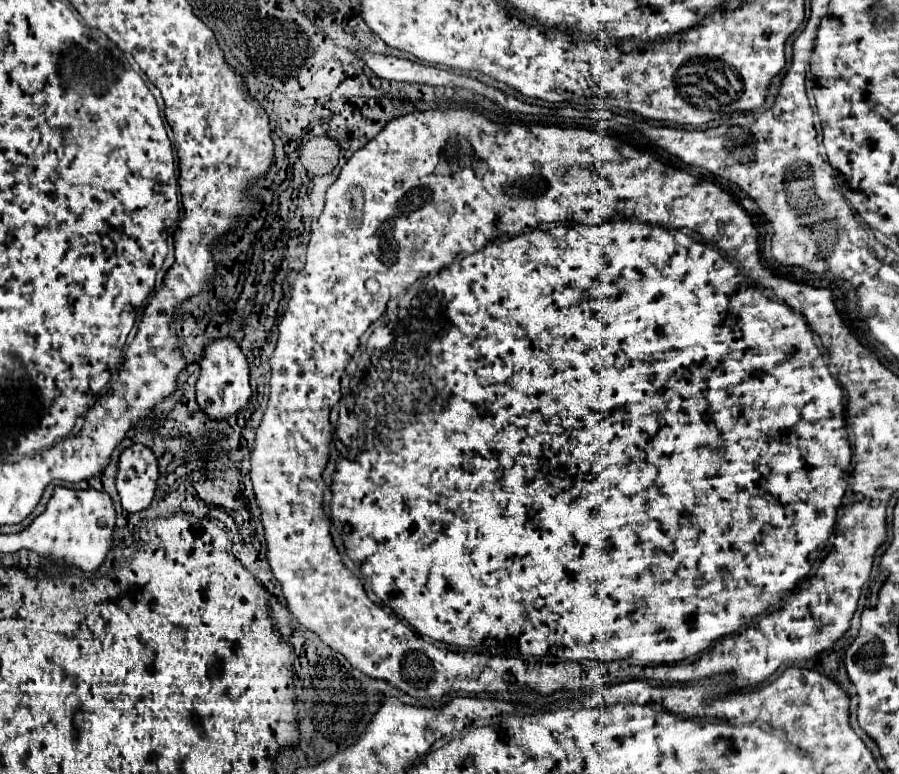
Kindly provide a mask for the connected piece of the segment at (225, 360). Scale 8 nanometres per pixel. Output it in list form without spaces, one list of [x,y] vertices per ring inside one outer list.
[[[228,338],[212,342],[200,362],[200,378],[196,382],[196,400],[202,412],[210,420],[226,420],[238,414],[248,404],[250,396],[252,390],[248,384],[248,362],[246,356],[240,352],[238,344]]]

